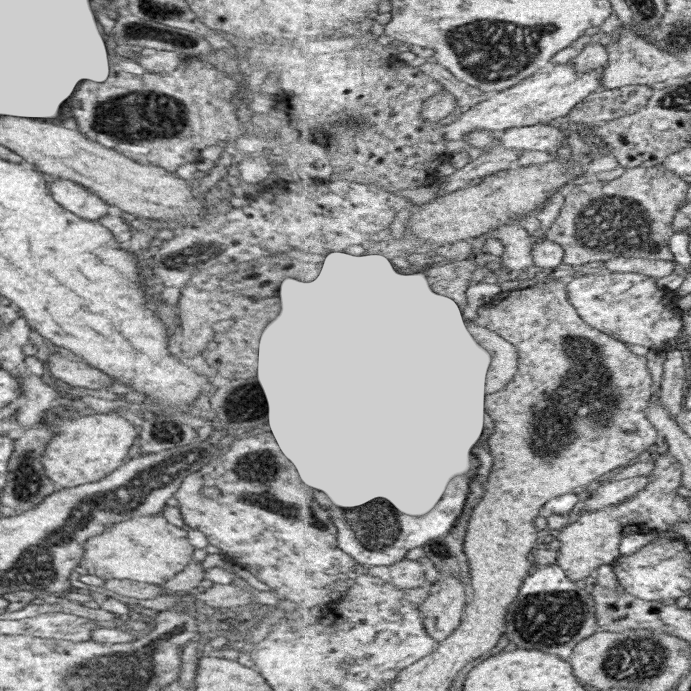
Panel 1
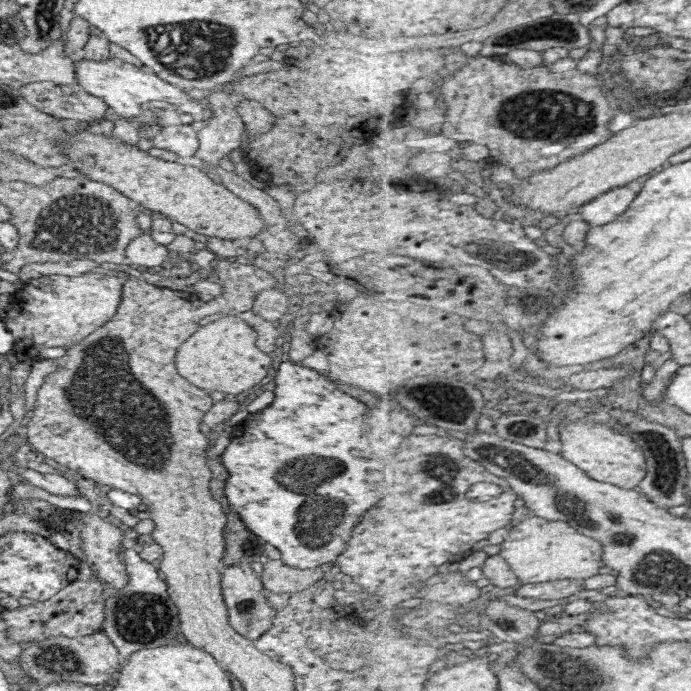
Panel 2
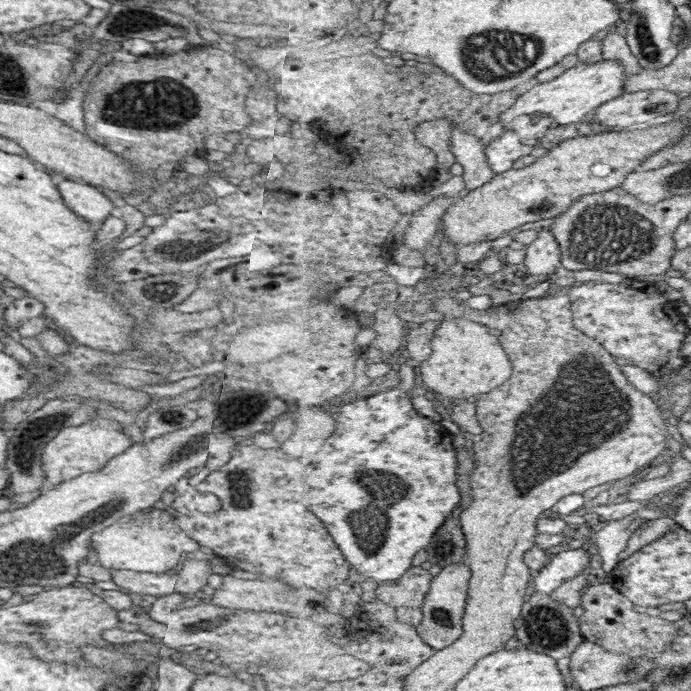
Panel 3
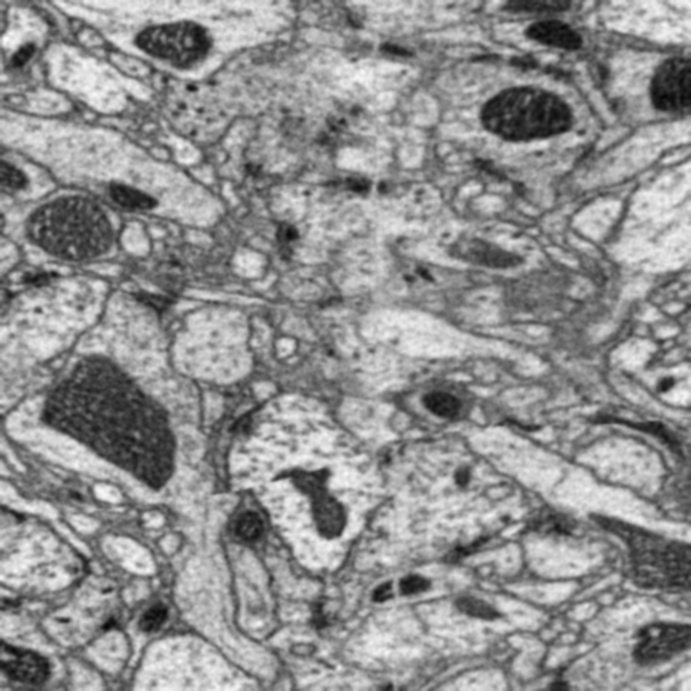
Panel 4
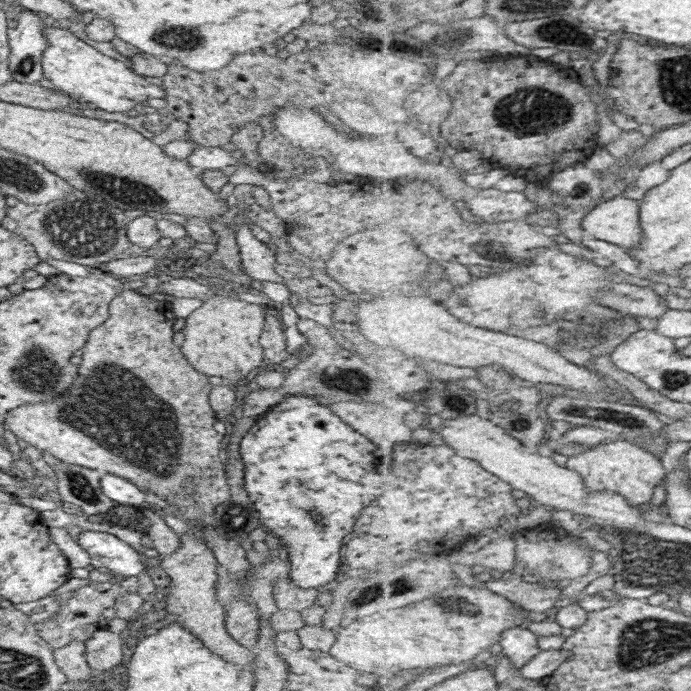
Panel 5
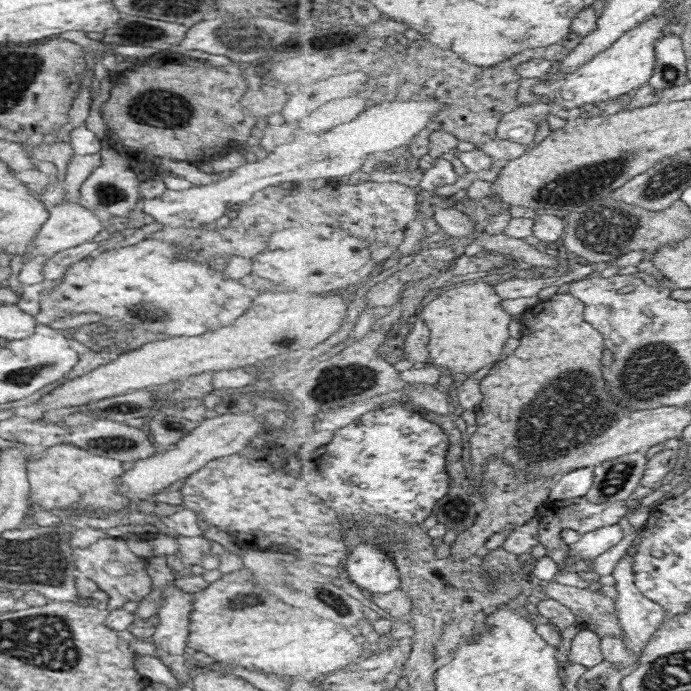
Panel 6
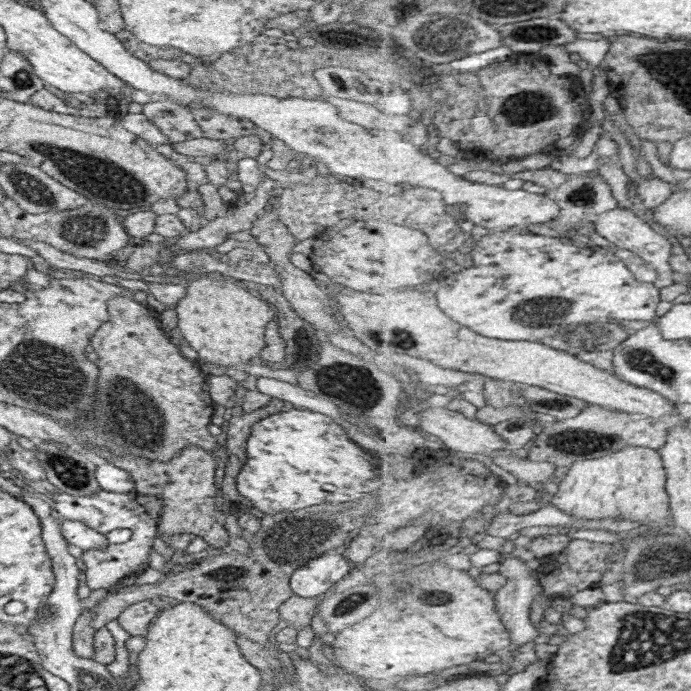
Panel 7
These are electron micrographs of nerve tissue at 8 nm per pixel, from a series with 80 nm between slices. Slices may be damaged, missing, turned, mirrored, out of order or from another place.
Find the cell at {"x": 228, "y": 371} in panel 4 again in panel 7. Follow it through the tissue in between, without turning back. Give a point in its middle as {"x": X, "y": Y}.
{"x": 224, "y": 323}

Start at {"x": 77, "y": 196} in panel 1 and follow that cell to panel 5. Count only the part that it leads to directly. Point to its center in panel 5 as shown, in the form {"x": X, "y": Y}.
{"x": 618, "y": 221}

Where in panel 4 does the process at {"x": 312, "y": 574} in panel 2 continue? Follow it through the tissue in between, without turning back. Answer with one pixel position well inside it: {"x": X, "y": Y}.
{"x": 286, "y": 585}

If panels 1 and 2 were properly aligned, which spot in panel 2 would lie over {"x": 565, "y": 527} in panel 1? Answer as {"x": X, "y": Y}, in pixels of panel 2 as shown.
{"x": 125, "y": 527}

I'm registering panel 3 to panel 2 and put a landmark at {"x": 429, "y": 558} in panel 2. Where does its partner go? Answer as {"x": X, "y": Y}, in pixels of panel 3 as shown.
{"x": 259, "y": 567}

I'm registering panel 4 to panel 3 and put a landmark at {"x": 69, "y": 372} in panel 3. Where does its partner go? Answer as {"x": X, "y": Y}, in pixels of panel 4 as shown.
{"x": 613, "y": 383}

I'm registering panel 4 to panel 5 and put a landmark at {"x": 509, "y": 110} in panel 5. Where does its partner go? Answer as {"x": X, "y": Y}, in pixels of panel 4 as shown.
{"x": 499, "y": 112}

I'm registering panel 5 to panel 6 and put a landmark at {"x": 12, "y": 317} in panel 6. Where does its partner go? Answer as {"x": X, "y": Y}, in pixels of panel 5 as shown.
{"x": 678, "y": 317}

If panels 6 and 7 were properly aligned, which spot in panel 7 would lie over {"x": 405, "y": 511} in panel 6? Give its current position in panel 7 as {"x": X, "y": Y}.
{"x": 285, "y": 511}

